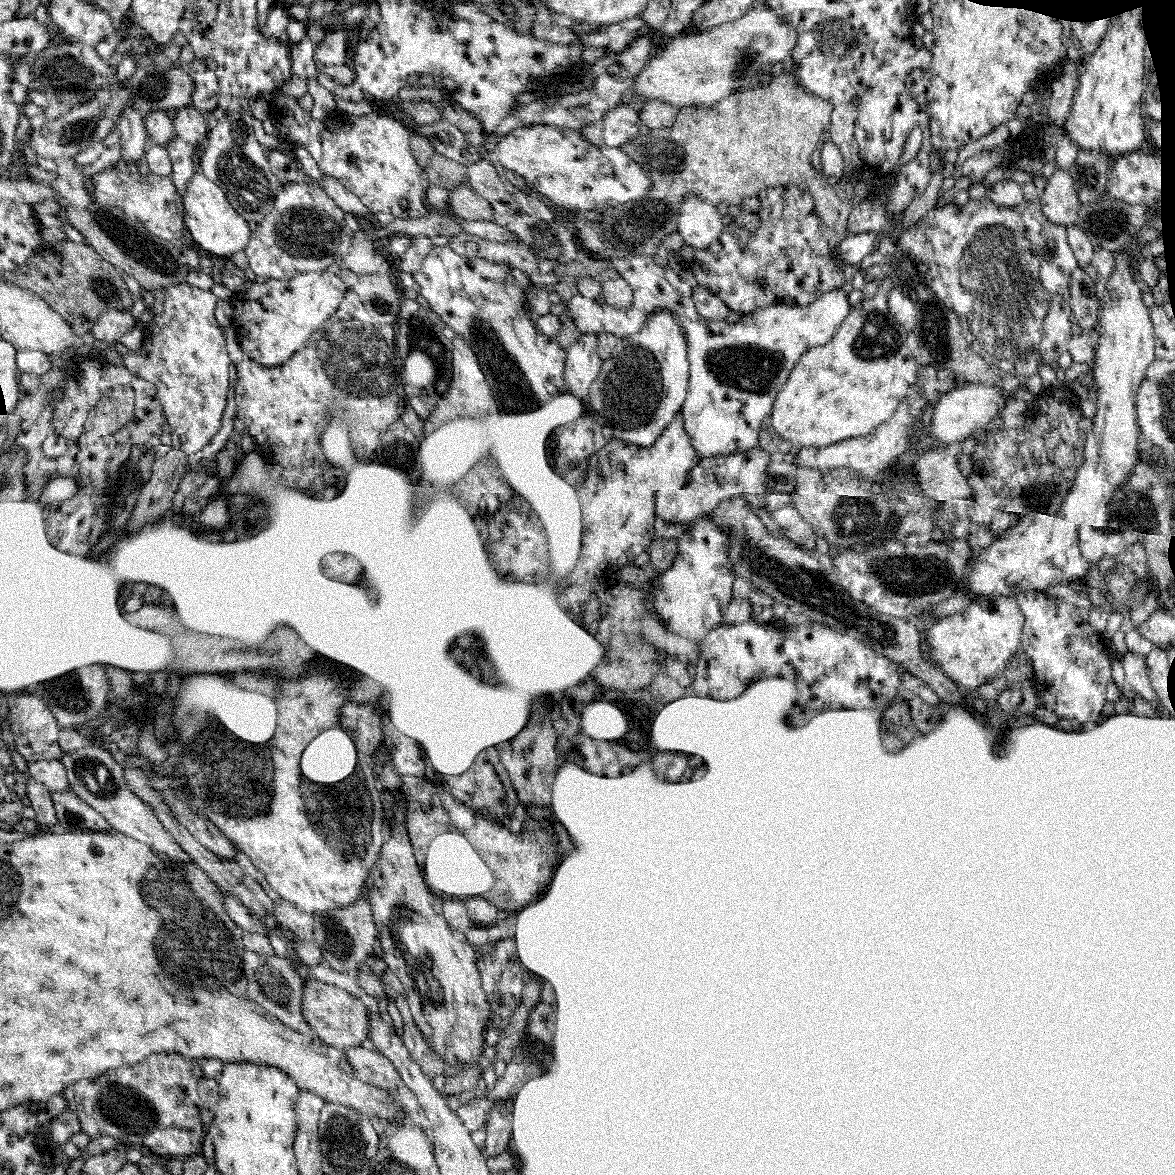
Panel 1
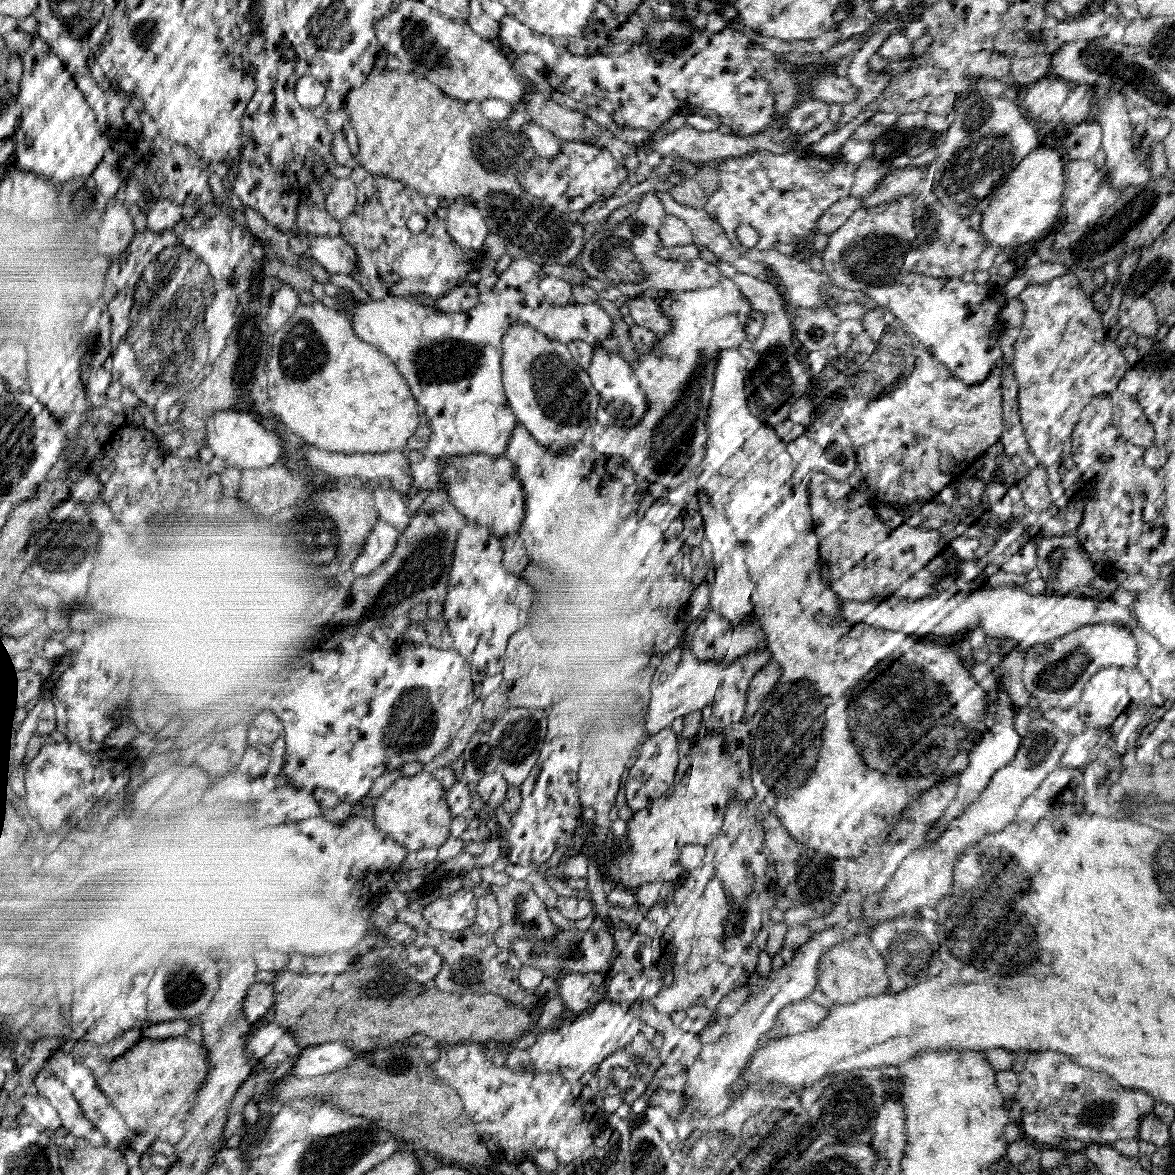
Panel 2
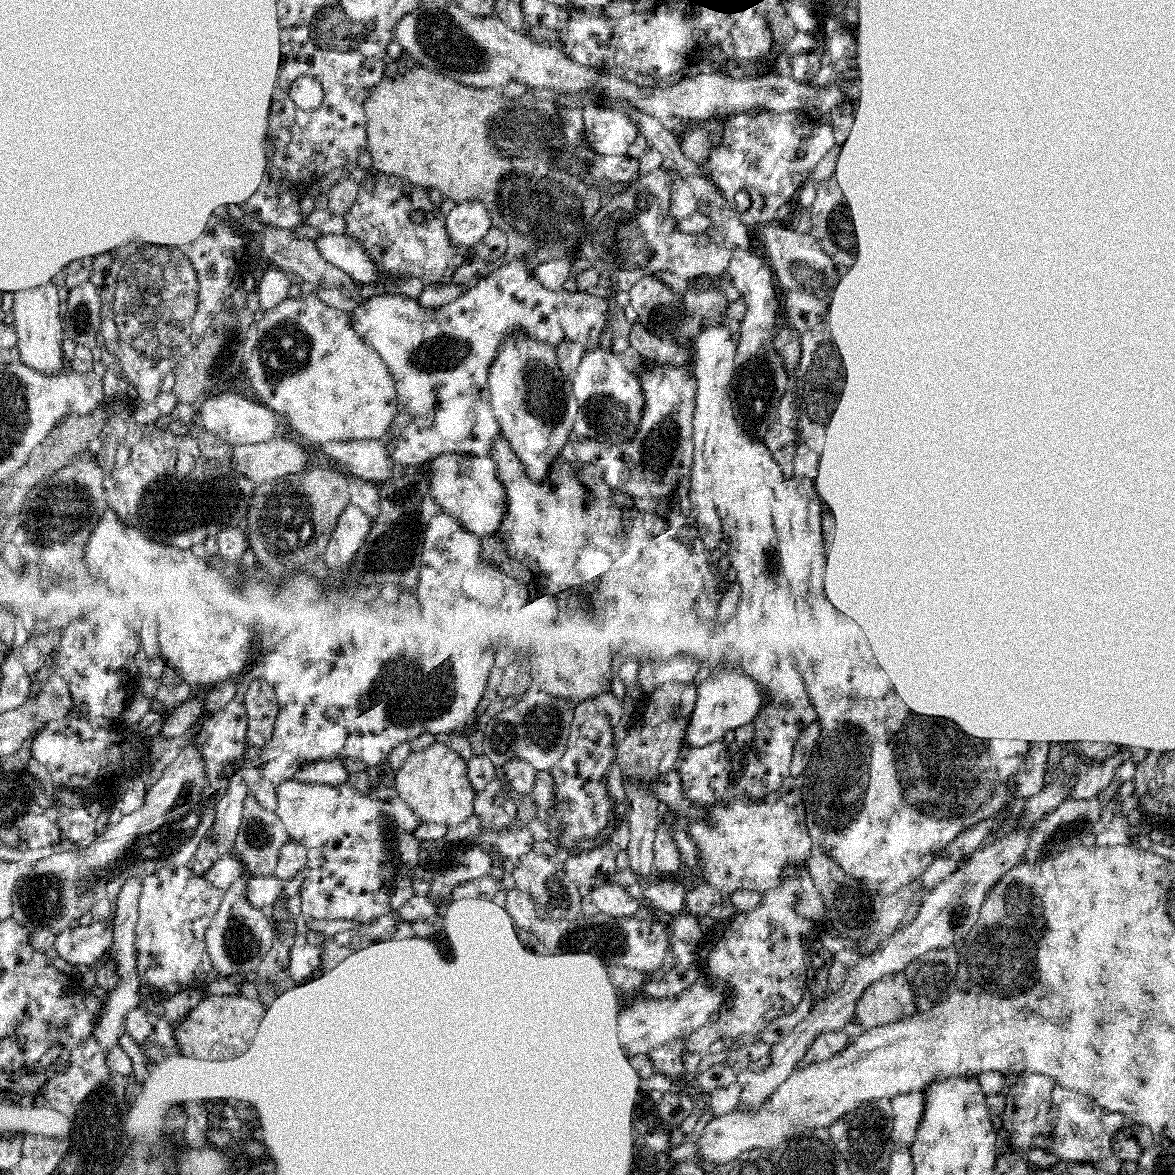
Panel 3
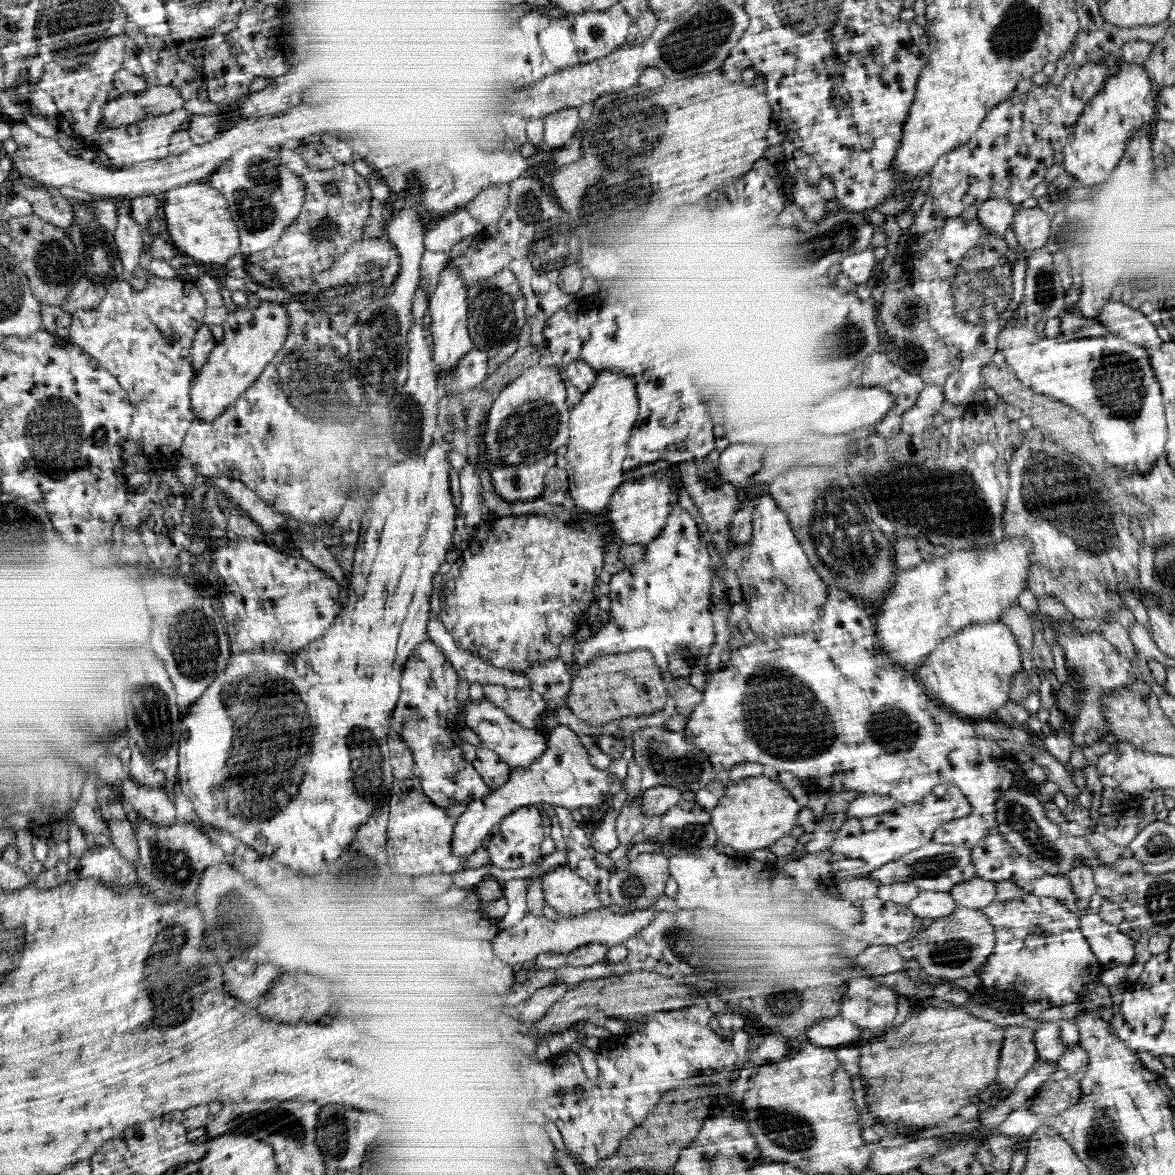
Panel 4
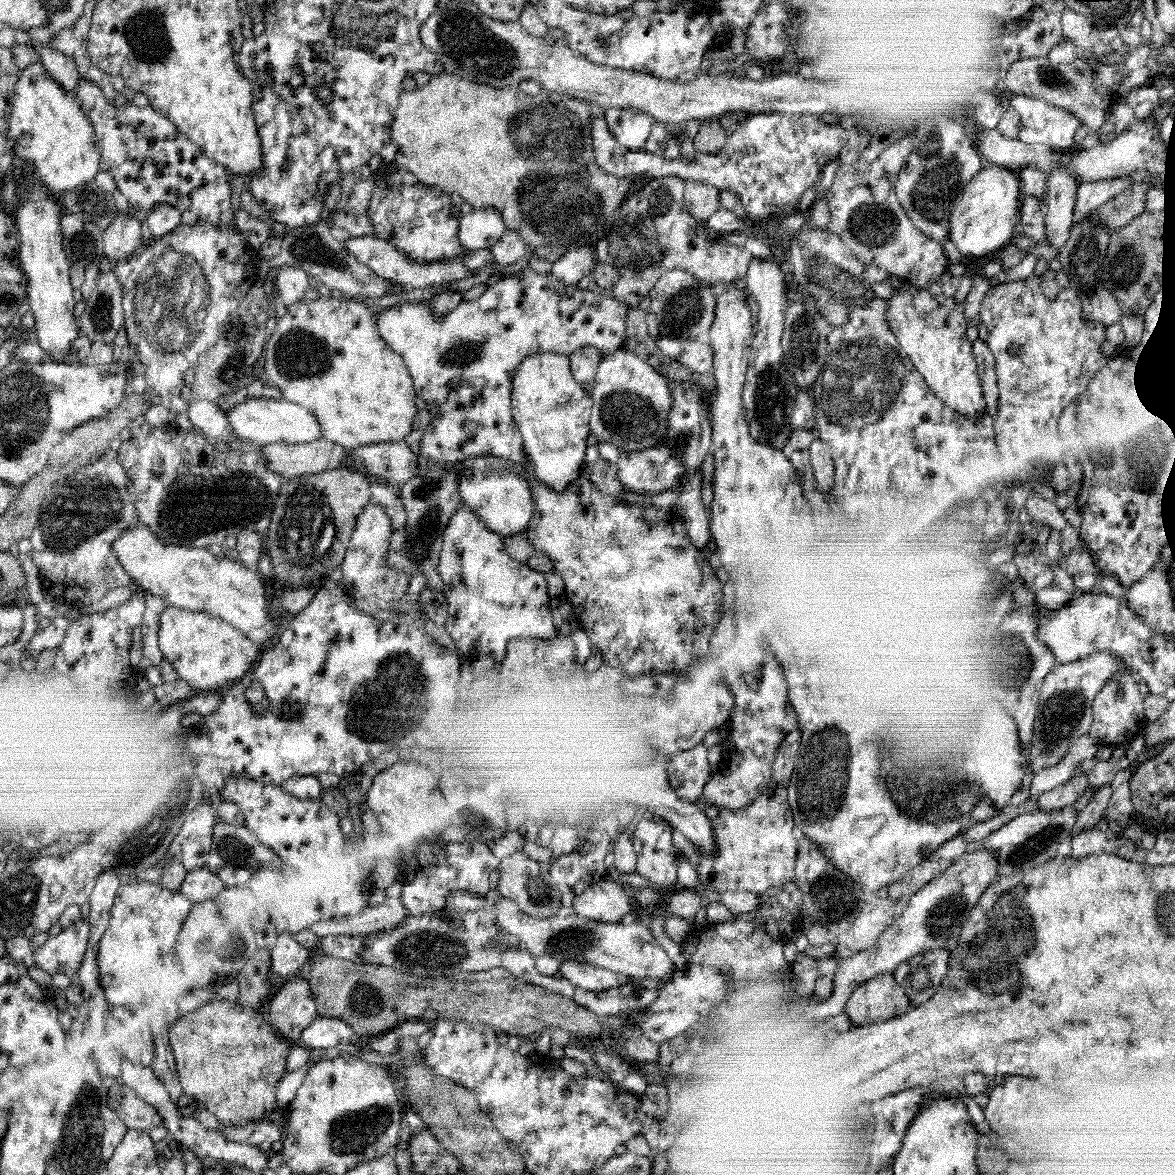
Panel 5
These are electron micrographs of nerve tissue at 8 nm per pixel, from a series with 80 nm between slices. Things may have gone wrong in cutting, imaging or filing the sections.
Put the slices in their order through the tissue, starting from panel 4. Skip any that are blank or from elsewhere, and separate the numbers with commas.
4, 5, 3, 2, 1

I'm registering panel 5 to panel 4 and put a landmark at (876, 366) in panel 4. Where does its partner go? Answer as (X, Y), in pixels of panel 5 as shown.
(265, 383)

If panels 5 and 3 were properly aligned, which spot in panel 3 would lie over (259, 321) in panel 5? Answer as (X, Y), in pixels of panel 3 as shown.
(243, 322)

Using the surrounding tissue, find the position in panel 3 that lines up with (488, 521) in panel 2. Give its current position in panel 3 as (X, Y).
(456, 516)

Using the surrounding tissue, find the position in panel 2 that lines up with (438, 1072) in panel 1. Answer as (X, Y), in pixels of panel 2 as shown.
(727, 1011)

